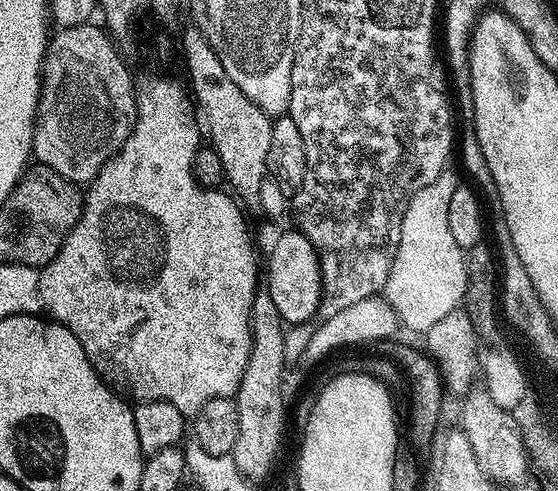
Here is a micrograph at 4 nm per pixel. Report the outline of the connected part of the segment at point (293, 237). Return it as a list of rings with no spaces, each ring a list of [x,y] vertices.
[[[292,229],[276,237],[267,259],[265,255],[265,290],[269,297],[273,297],[273,305],[277,305],[277,313],[283,318],[284,324],[294,325],[314,320],[323,292],[323,278],[319,254],[302,231]]]

